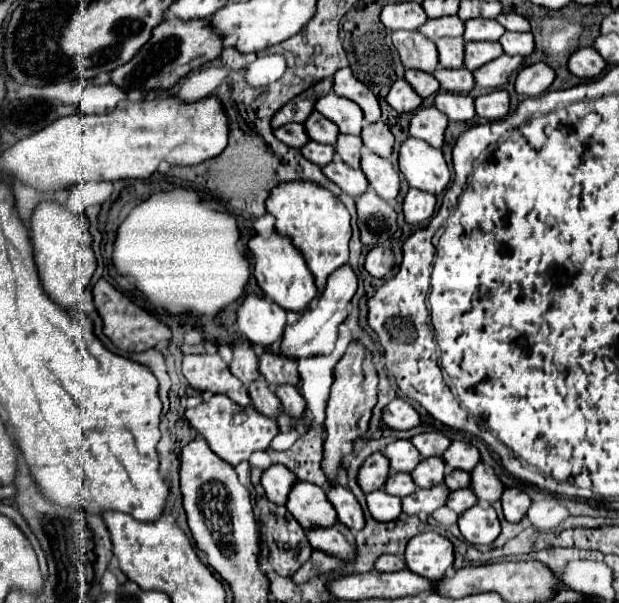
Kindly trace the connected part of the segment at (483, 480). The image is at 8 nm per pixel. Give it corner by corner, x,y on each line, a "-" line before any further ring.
485,463
475,465
475,469
471,471
469,487
479,501
487,501
487,503
495,503
503,493
503,483
495,475
495,471

